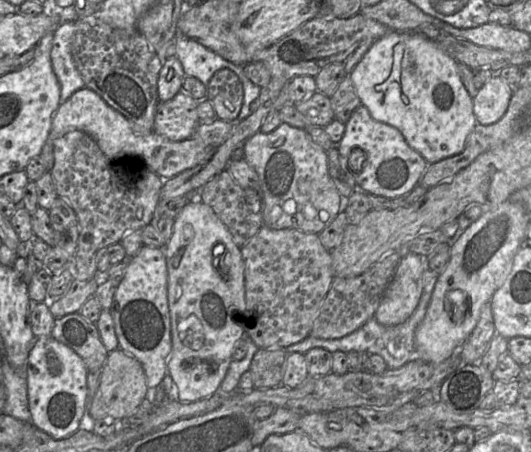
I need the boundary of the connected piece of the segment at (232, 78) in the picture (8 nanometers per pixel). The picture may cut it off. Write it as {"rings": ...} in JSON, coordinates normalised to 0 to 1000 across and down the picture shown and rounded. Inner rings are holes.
{"rings":[[[429,150],[411,155],[392,184],[388,219],[397,226],[409,261],[446,270],[460,219],[452,175]]]}

